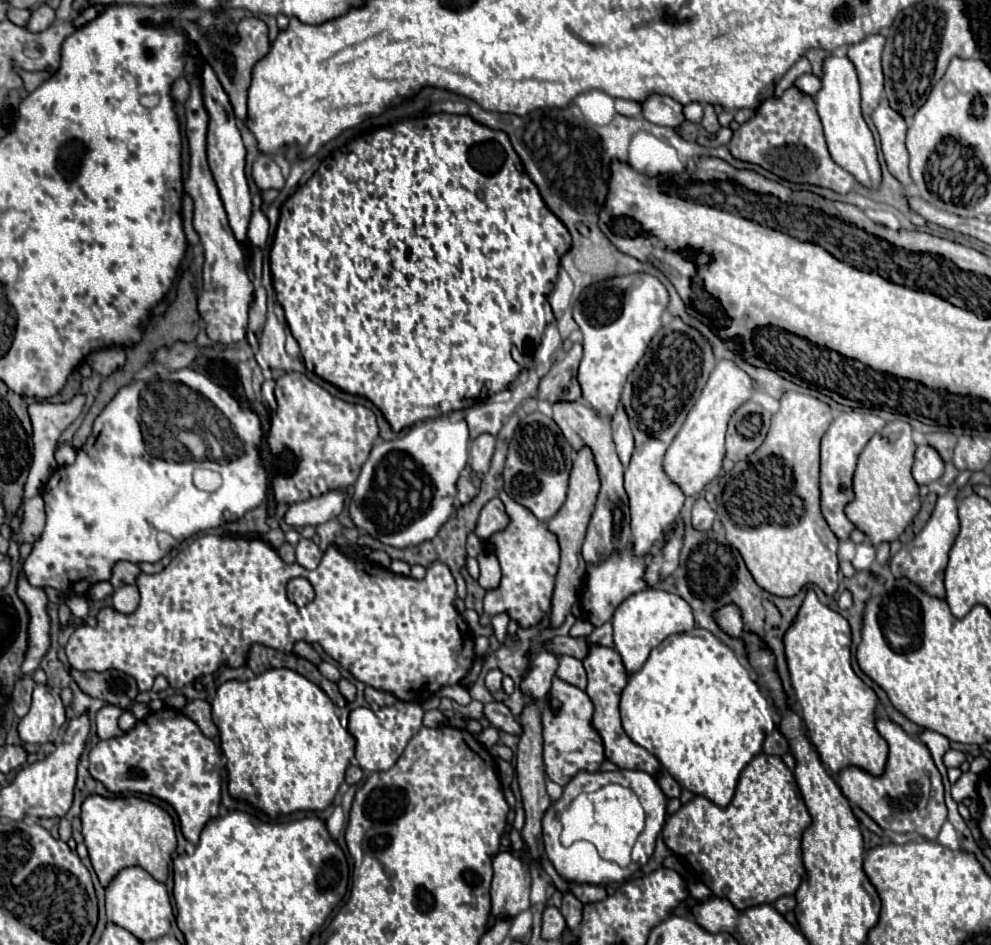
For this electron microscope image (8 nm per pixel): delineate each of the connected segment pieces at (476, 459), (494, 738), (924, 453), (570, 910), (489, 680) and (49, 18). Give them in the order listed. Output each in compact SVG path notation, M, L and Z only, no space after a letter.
M481 433L469 445L469 465L475 473L487 473L489 461L495 449L495 437L489 433Z
M489 726L478 735L477 739L485 748L490 749L499 741L499 732L496 728Z
M917 445L915 463L913 463L913 477L919 485L929 485L943 475L943 459L931 445Z
M565 891L563 895L563 905L561 905L561 913L567 921L567 927L569 929L577 929L579 923L581 923L581 913L583 913L583 905L579 903L579 899L571 893L571 891Z
M491 669L491 671L487 673L487 677L485 677L487 689L489 689L491 693L499 691L499 689L501 689L501 679L503 679L503 673L501 673L499 669Z
M43 3L39 9L35 9L31 13L31 19L29 19L27 27L31 31L45 31L53 21L55 21L55 11L47 3Z

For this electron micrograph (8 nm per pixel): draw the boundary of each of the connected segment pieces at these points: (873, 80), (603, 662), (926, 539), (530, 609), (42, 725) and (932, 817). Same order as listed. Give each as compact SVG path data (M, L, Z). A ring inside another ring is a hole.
M875 33L847 47L847 57L855 65L859 77L861 109L865 115L873 113L873 109L879 105L883 95L883 69L881 69L883 45L885 45L885 37Z
M589 643L589 653L583 659L583 667L587 671L587 681L589 681L585 693L589 695L589 699L591 699L591 703L595 707L593 727L595 727L595 731L603 739L605 757L611 763L615 763L617 767L623 767L623 769L641 769L641 771L647 771L653 777L657 777L657 773L659 773L657 759L647 749L643 749L641 745L633 743L627 737L627 733L623 731L623 727L621 727L621 719L619 719L619 695L621 695L623 687L627 685L627 671L623 667L621 655L615 649L601 647L597 643Z
M961 471L959 477L955 479L955 483L949 487L949 491L937 499L937 505L933 509L931 519L927 521L927 525L921 529L921 533L911 539L907 545L901 547L901 551L889 561L891 573L901 579L909 579L911 583L919 585L923 593L937 597L937 599L945 599L945 587L943 587L943 573L947 567L947 553L951 549L951 543L955 541L955 535L959 531L959 519L957 519L957 503L955 503L955 495L957 489L961 485L965 485L971 477L971 471Z
M503 490L498 494L505 506L509 525L493 533L487 541L487 553L493 553L501 565L501 583L485 595L485 617L507 613L519 627L529 629L539 625L551 613L551 595L559 567L559 541L549 527L531 515L529 509L513 501Z
M37 683L29 713L19 723L19 737L25 743L55 741L61 725L65 723L65 707L61 695L51 691L51 685Z
M877 719L877 731L889 743L889 759L885 773L873 777L857 767L847 767L839 773L839 787L843 795L865 811L881 829L911 827L925 839L935 839L941 825L947 821L947 807L943 801L941 775L931 759L931 753L919 739L907 735L897 723ZM909 809L909 811L903 811Z

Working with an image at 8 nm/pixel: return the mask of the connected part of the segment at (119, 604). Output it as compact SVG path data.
M135 585L119 587L113 595L113 609L121 615L131 615L139 605L139 591Z

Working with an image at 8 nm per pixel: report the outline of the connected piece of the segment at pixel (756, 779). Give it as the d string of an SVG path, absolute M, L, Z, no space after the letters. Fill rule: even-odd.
M759 753L743 769L737 791L727 807L717 807L707 797L693 797L677 813L669 815L663 827L665 845L685 859L695 871L701 883L705 883L715 897L729 899L735 909L747 909L763 903L775 903L783 895L793 895L803 879L803 857L801 857L801 835L811 825L811 817L803 803L801 791L795 783L793 773L787 769L781 757Z

